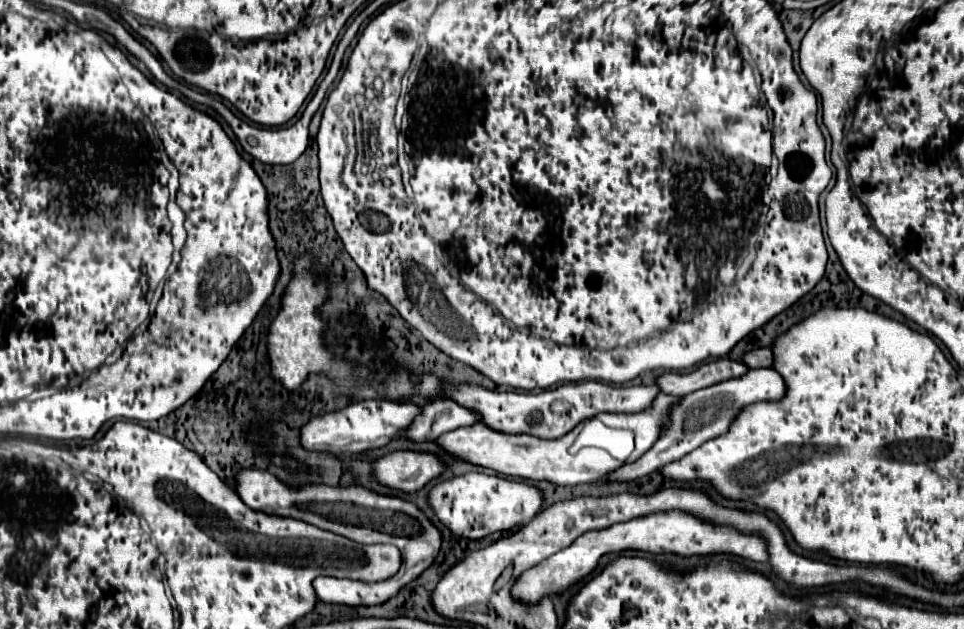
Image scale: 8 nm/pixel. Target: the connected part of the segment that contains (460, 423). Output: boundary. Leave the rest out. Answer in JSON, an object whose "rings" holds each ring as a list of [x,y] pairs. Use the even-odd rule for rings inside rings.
{"rings":[[[442,399],[422,407],[422,413],[414,419],[410,429],[404,431],[404,435],[412,441],[432,441],[432,439],[438,439],[442,433],[454,431],[458,427],[466,427],[466,425],[476,425],[476,423],[478,423],[478,417],[474,411],[450,399]]]}

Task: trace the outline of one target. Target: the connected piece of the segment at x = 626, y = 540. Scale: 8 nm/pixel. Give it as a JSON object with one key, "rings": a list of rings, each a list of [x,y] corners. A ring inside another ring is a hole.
{"rings":[[[670,509],[662,513],[648,513],[646,517],[636,517],[634,521],[626,521],[622,525],[612,525],[610,529],[584,533],[574,541],[574,545],[568,545],[566,549],[560,549],[546,561],[538,563],[536,567],[524,571],[514,585],[514,597],[522,599],[524,603],[538,601],[542,595],[560,593],[568,585],[576,583],[584,575],[588,575],[596,565],[600,555],[612,553],[612,551],[624,551],[624,549],[640,549],[650,553],[680,553],[680,555],[712,555],[712,553],[728,553],[746,557],[752,561],[768,561],[768,543],[760,533],[744,535],[732,525],[716,525],[708,519],[694,517],[694,513],[686,513],[680,509]]]}

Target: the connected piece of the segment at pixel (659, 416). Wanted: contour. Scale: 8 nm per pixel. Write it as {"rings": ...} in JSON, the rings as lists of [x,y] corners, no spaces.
{"rings":[[[662,393],[648,411],[632,415],[600,413],[598,419],[608,427],[628,427],[630,431],[634,431],[636,449],[630,455],[630,461],[636,461],[638,457],[642,457],[642,453],[646,453],[654,445],[654,441],[658,441],[662,429],[666,429],[666,421],[670,421],[670,409],[678,405],[678,401],[682,401],[682,397],[670,397]]]}

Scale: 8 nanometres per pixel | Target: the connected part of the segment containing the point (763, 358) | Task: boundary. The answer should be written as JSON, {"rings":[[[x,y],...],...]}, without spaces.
{"rings":[[[758,347],[758,349],[752,349],[748,351],[742,361],[750,367],[750,369],[756,369],[756,367],[772,367],[772,347]]]}

